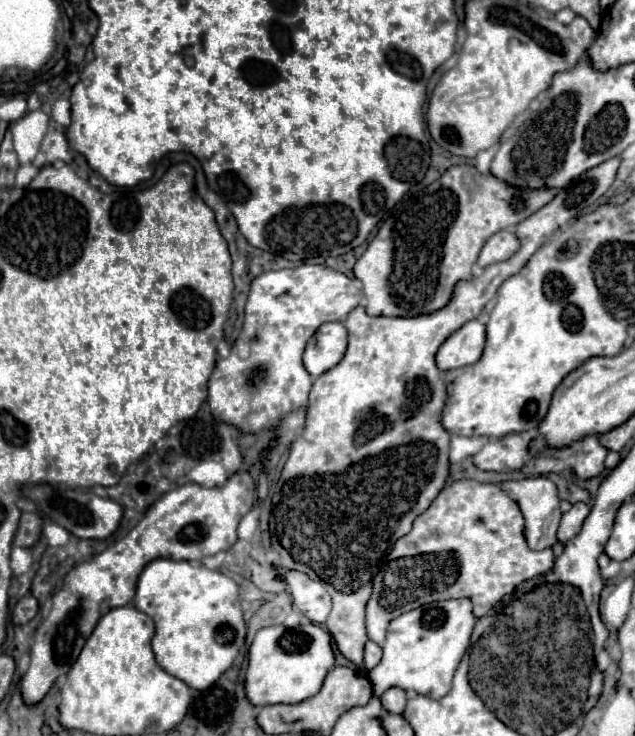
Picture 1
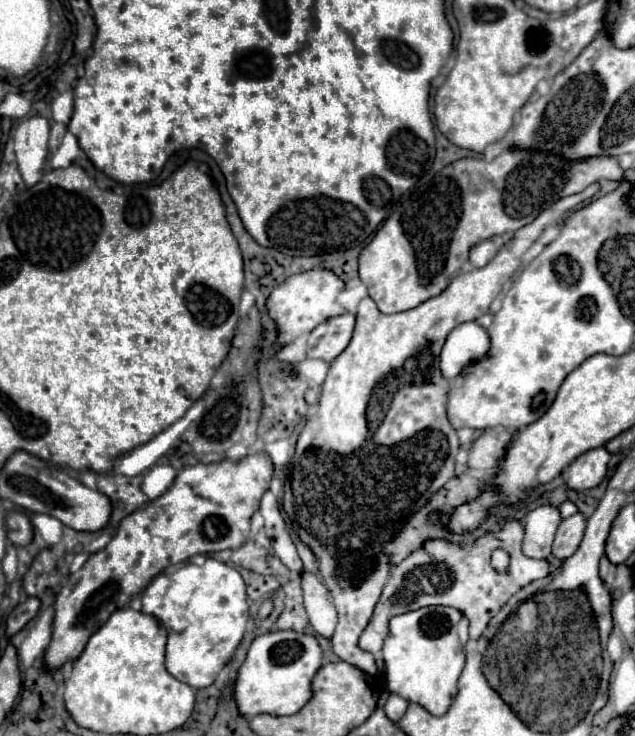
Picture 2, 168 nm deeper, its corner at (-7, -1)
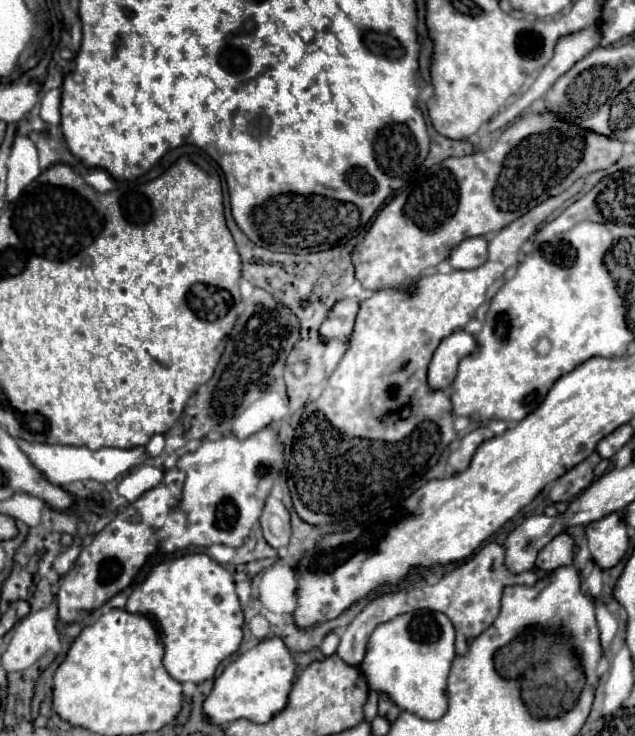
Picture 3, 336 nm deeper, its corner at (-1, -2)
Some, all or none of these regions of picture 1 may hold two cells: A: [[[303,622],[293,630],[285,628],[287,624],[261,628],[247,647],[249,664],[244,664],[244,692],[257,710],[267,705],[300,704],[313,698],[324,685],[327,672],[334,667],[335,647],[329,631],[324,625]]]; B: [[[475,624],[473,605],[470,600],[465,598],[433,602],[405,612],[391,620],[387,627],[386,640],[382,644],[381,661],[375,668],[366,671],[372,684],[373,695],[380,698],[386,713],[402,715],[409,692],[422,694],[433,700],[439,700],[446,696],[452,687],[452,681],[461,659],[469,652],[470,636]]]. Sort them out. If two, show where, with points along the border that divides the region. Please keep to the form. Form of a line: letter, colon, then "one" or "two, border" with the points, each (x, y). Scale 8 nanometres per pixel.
A: one
B: two, border (406, 694), (399, 687), (390, 687), (379, 697)

